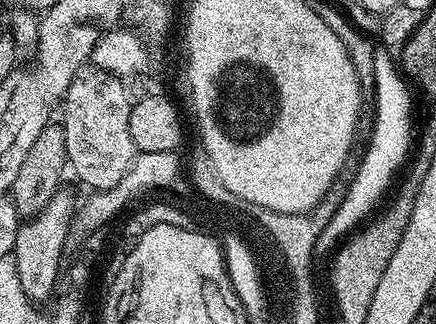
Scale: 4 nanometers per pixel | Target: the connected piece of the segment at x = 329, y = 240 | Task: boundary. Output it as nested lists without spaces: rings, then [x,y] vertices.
[[[377,52],[373,56],[374,82],[372,87],[375,92],[375,118],[369,144],[349,188],[346,187],[344,191],[340,206],[314,244],[312,252],[314,269],[326,269],[342,240],[354,233],[376,211],[389,186],[394,185],[395,174],[397,173],[397,176],[402,171],[412,153],[415,140],[415,136],[412,136],[413,122],[411,120],[413,102],[407,88],[408,83],[403,81],[402,73],[392,58],[394,57],[387,52]]]

